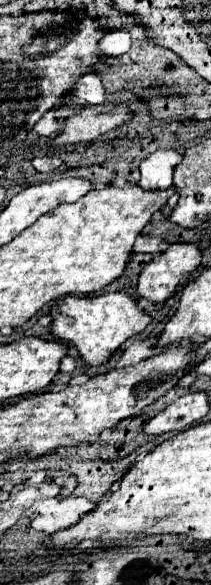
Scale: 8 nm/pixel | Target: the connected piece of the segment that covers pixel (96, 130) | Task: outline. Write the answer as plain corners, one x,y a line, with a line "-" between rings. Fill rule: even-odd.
122,103
114,105
106,113
96,113
90,107
74,109
74,115
64,119
62,131
52,137
50,147
80,143
80,141
92,141
92,139
120,127
122,123
130,121
132,115
134,115
132,109
128,105
122,105

